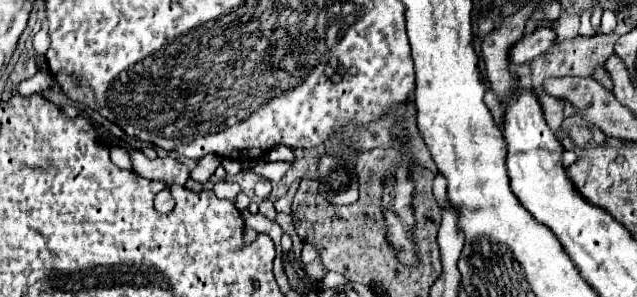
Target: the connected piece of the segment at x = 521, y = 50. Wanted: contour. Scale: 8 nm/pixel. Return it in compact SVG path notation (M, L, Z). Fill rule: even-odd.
M537 28L533 34L523 36L523 40L519 40L513 46L513 52L511 52L513 66L529 62L545 52L551 52L557 44L559 44L559 40L557 40L557 32L553 28Z

